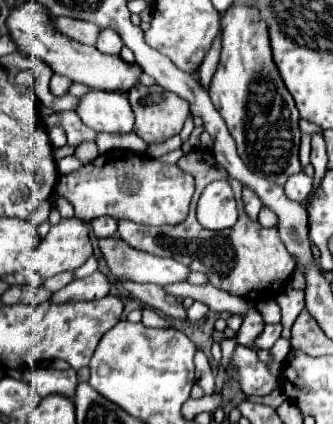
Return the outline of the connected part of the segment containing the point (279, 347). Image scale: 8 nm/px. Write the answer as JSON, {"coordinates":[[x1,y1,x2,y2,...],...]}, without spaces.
{"coordinates":[[280,337,276,343,274,343,274,347,272,347,272,363,268,365,268,369,270,369,270,373,272,375,280,375,280,369,282,369,282,365,284,365,284,357,288,355,288,349,292,349,290,347,290,341,286,339,286,337]]}

